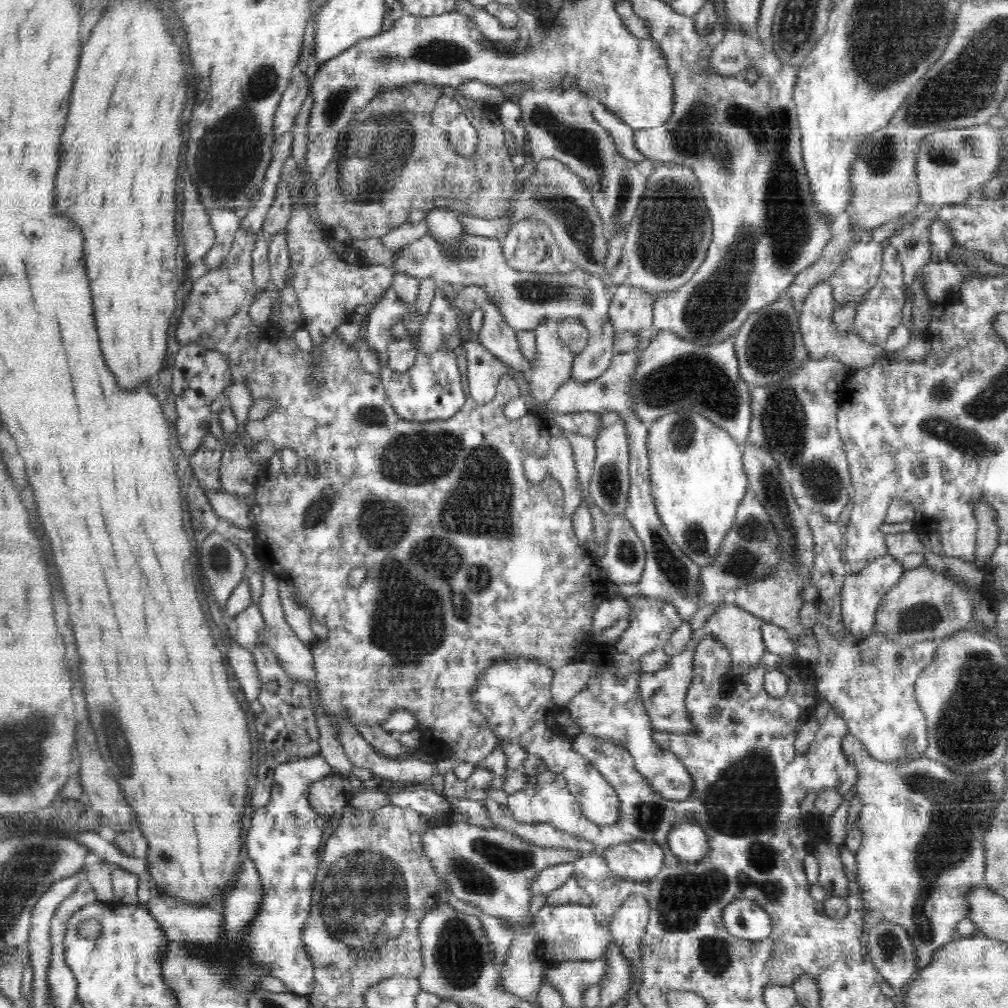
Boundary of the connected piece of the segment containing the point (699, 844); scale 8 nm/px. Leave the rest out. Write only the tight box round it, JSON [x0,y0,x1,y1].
[667,821,709,863]

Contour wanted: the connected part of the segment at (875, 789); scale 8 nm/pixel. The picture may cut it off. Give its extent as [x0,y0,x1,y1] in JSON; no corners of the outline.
[841,733,1006,977]

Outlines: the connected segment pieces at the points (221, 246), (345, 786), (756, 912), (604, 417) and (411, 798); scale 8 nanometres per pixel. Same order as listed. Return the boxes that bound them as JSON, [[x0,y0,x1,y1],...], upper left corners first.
[[202,209,241,270],[308,770,362,822],[723,899,772,941],[589,410,629,516],[387,784,452,825]]

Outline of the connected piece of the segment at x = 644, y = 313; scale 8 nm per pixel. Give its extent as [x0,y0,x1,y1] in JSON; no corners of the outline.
[609,285,655,336]

